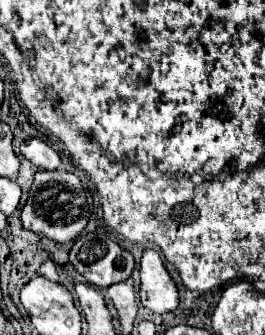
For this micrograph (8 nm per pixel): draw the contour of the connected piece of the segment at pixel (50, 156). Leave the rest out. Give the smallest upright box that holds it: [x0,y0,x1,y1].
[20,138,60,170]

